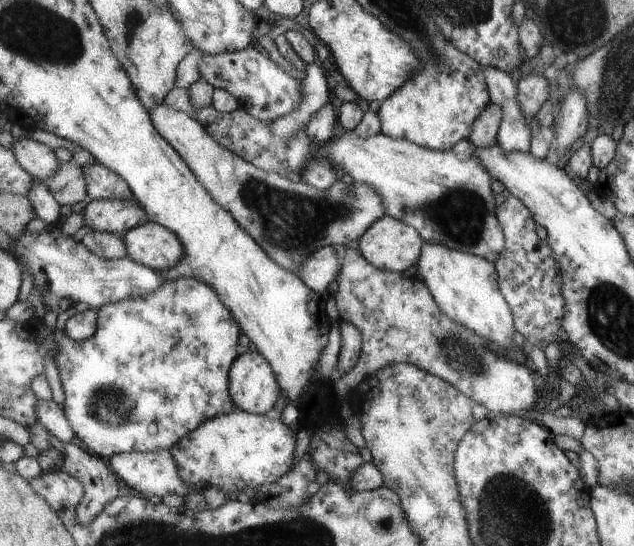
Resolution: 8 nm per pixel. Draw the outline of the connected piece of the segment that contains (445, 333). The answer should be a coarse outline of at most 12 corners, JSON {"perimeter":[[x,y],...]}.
{"perimeter":[[343,248],[339,319],[362,355],[344,402],[391,363],[417,365],[488,411],[526,415],[537,375],[445,315],[417,275]]}

